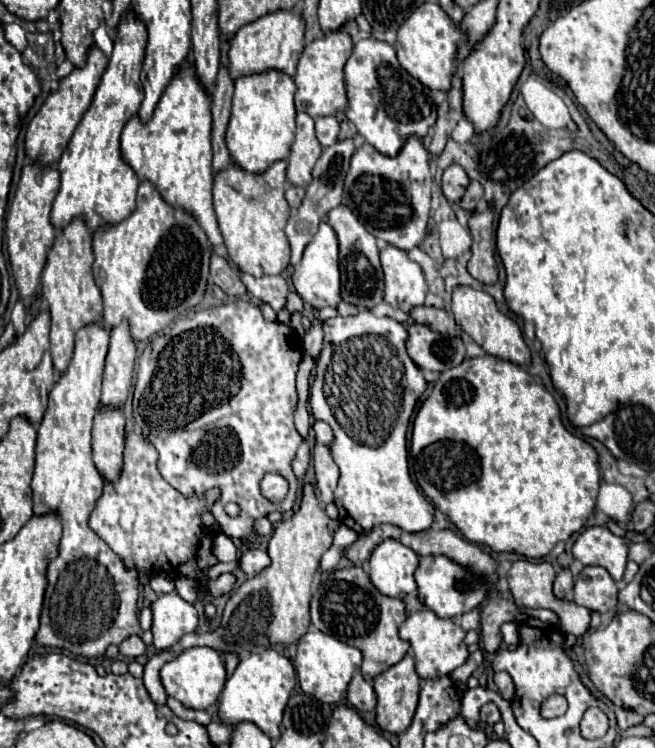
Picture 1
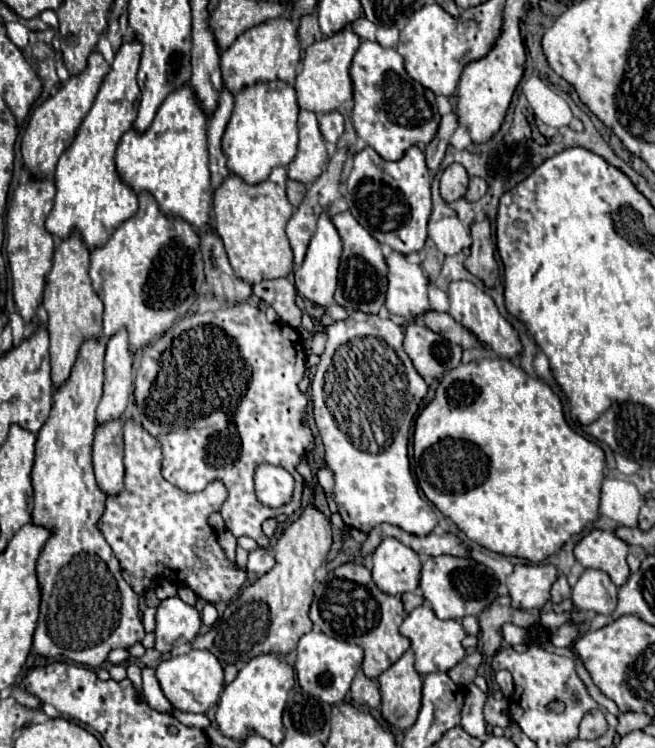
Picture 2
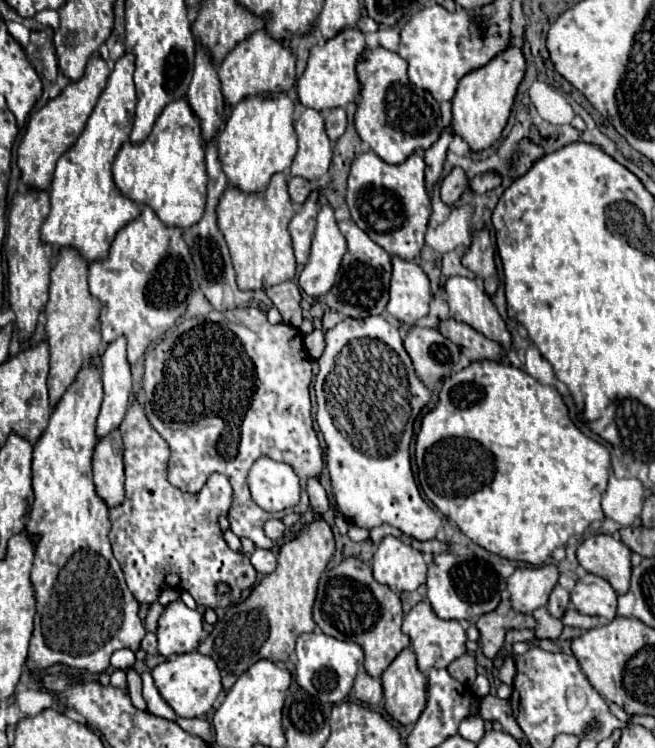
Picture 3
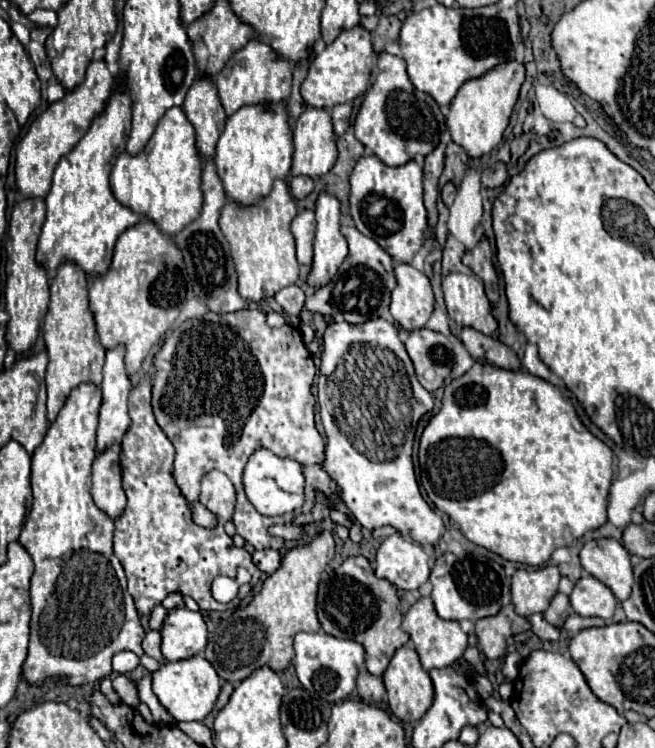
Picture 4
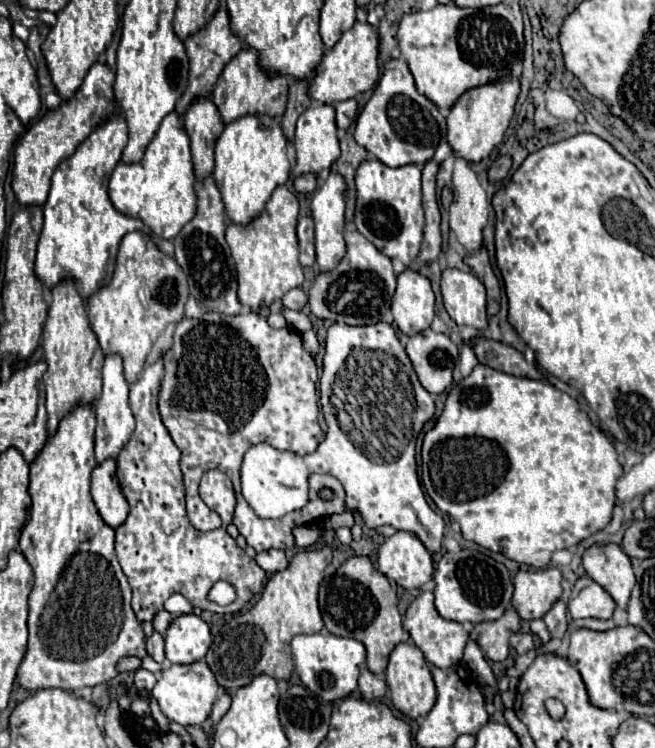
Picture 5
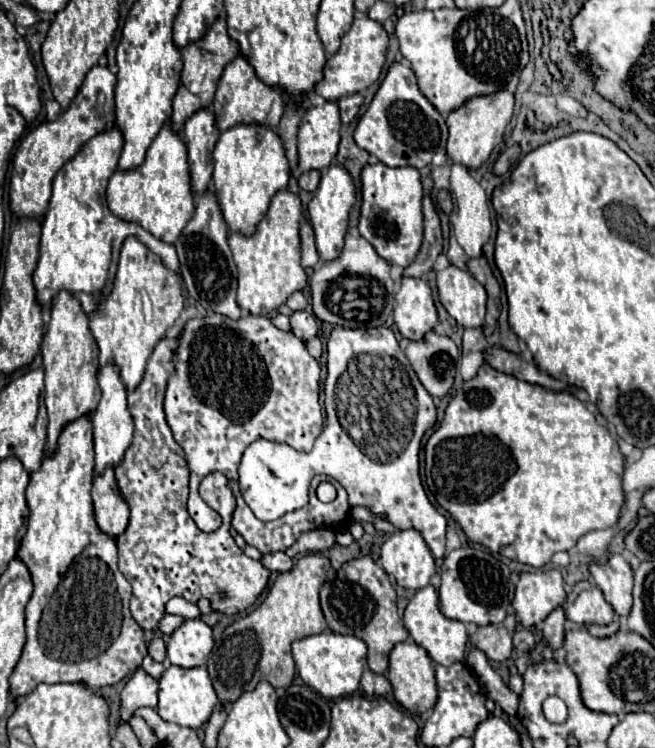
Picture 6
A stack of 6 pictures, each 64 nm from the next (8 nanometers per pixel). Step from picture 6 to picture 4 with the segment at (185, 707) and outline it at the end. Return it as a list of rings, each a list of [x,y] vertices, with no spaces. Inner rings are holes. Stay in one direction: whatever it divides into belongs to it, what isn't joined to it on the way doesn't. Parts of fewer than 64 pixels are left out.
[[[200,654],[186,660],[164,662],[156,672],[152,672],[152,690],[158,696],[160,704],[180,722],[180,720],[204,720],[214,708],[214,702],[220,694],[220,678],[214,666]]]

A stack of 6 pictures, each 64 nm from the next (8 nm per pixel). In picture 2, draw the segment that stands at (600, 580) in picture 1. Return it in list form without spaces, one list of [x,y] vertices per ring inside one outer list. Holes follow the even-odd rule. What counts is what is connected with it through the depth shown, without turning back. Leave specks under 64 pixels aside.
[[[584,570],[572,588],[572,602],[578,610],[596,612],[596,614],[612,614],[616,608],[618,586],[610,580],[610,576],[602,570]]]

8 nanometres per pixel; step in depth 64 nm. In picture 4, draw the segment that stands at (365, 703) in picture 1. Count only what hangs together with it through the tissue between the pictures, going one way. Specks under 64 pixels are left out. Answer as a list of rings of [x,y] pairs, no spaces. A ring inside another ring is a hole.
[[[364,666],[360,668],[360,674],[358,674],[358,680],[356,680],[356,690],[358,690],[358,696],[366,702],[366,704],[376,704],[382,700],[384,696],[384,684],[382,684],[382,678],[378,676],[372,676]]]

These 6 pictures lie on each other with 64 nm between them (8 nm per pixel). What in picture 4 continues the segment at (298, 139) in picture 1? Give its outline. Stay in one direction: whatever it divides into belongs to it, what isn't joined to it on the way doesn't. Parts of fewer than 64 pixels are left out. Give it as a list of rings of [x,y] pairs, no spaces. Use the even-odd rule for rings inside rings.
[[[306,108],[294,126],[292,176],[320,178],[336,162],[336,142],[330,114],[320,108]]]

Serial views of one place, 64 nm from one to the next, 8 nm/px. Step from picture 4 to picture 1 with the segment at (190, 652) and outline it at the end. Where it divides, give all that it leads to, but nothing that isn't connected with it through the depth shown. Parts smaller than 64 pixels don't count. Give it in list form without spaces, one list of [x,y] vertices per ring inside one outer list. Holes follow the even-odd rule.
[[[176,592],[160,594],[150,608],[156,650],[168,650],[176,646],[184,634],[194,632],[198,626],[198,614],[194,606],[184,602]]]

